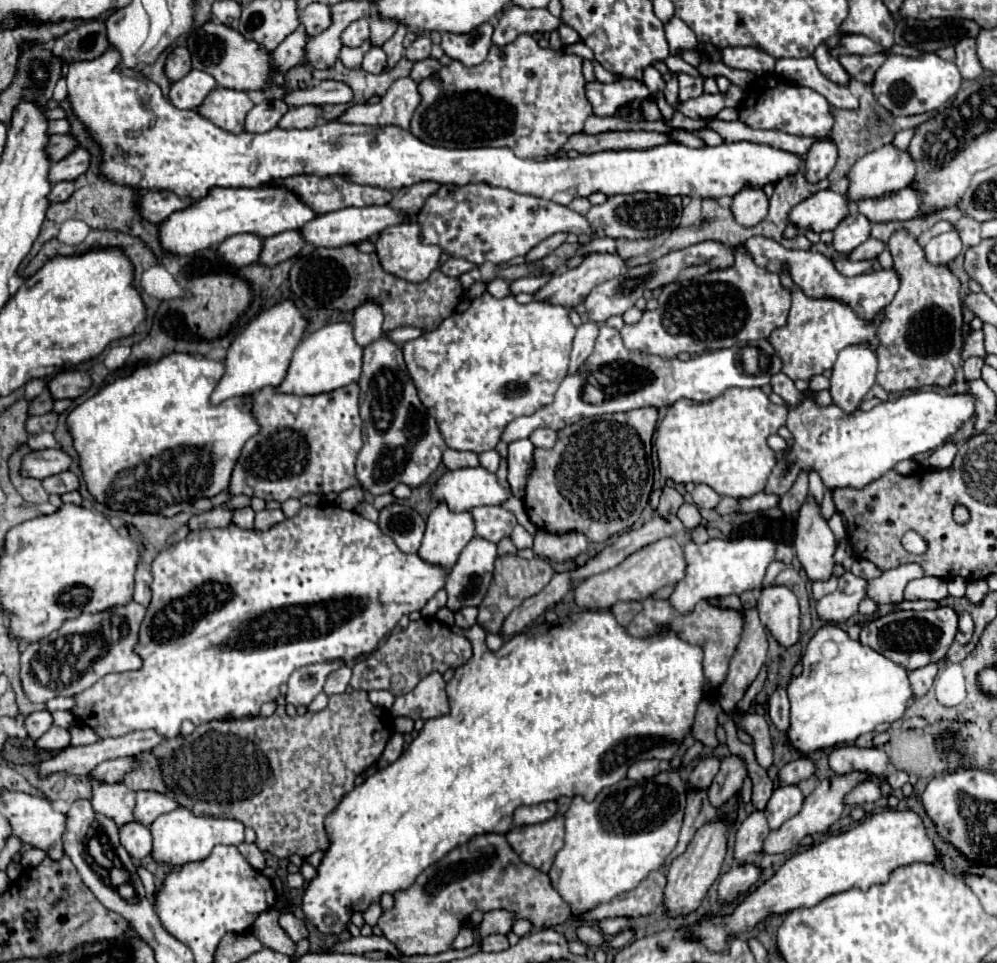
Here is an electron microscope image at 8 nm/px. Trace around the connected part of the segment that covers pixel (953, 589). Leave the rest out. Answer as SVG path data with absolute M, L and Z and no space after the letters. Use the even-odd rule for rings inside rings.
M953 578L953 580L949 582L949 594L951 594L953 598L965 596L965 588L967 588L967 580L965 580L965 578Z

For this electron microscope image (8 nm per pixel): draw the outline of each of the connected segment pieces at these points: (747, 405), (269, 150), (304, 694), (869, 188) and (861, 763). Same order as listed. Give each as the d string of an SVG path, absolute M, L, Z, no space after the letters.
M729 388L721 396L709 402L679 400L669 406L667 416L657 426L657 456L661 476L675 484L709 484L717 494L731 498L747 498L765 488L767 476L775 466L775 454L767 446L767 436L775 434L787 420L787 410L769 402L761 388Z
M109 48L103 56L91 60L91 62L73 62L69 66L69 70L67 70L67 76L65 76L73 114L91 132L91 138L103 150L103 160L99 164L99 174L103 174L103 178L111 178L111 182L115 182L115 184L135 186L135 188L141 188L141 190L153 190L153 188L157 188L157 190L171 190L171 192L179 194L179 198L191 198L191 200L201 200L203 196L207 196L207 192L213 186L221 186L221 188L259 188L259 186L265 186L269 180L289 178L289 176L297 176L297 174L315 174L315 176L341 174L341 176L347 176L349 180L353 180L357 184L371 184L371 186L379 186L379 188L385 188L385 190L399 190L403 186L413 186L417 182L437 182L437 184L457 184L457 186L459 184L487 182L491 186L509 188L509 190L515 190L519 194L535 194L537 198L547 198L547 200L557 202L561 206L569 206L573 198L579 198L579 196L587 198L593 192L603 192L605 196L635 194L635 192L655 192L655 194L663 194L663 196L691 196L691 198L701 198L703 200L703 198L735 196L745 186L763 188L767 184L775 184L775 182L779 182L779 180L783 180L787 176L795 176L801 170L801 164L803 164L803 156L799 156L795 152L787 152L787 150L779 150L779 148L773 148L773 146L767 146L767 144L755 144L755 142L733 142L733 144L725 144L723 142L719 146L703 146L703 148L689 148L689 146L683 146L683 144L677 144L677 142L667 142L667 146L655 146L655 150L603 150L603 152L595 152L595 154L579 154L577 158L559 156L559 158L547 158L547 160L525 160L525 158L515 156L509 148L465 148L465 150L459 148L459 150L449 150L449 148L441 148L441 146L429 146L429 144L421 142L419 138L415 138L409 130L403 130L403 128L397 128L397 126L377 128L377 126L359 126L359 124L329 122L329 124L323 124L323 126L315 126L311 130L281 130L281 128L275 128L275 130L269 130L269 132L263 132L263 134L249 134L249 132L231 134L231 132L225 132L225 130L217 128L213 122L209 122L207 118L203 118L197 110L179 110L179 108L175 108L169 100L163 98L161 88L155 82L151 82L149 78L145 78L139 70L125 68L125 70L115 72L115 66L119 64L119 60L121 60L119 52L113 50L113 48Z
M333 660L295 670L287 682L287 702L293 706L309 706L311 700L323 690L327 674L337 670L341 664L341 660Z
M885 144L883 148L871 152L871 154L865 154L849 170L849 174L847 174L849 190L845 192L845 198L849 200L849 204L857 204L859 200L867 200L867 198L881 198L883 194L891 194L891 192L901 190L903 186L909 186L913 176L915 176L913 158L907 152L897 150L893 144Z
M841 746L831 750L829 766L835 774L851 774L851 770L863 770L871 774L871 778L879 780L881 794L891 796L895 790L887 782L889 758L879 748L857 748L857 746Z

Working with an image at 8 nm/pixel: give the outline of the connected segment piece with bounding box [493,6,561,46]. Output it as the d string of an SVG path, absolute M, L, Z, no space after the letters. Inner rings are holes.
M509 6L497 20L499 34L493 34L493 42L499 46L511 44L519 34L553 32L561 24L549 10L525 10L521 6Z

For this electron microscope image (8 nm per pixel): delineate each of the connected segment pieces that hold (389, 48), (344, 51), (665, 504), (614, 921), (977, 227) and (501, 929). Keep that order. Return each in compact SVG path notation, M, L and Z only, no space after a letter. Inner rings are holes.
M399 24L397 32L393 34L393 38L383 44L383 50L385 50L385 54L387 54L387 70L391 70L391 68L401 60L401 56L403 56L403 46L401 46L401 42L403 42L403 36L405 36L405 34L407 34L407 28L405 28L403 24Z
M365 42L357 48L347 48L343 46L341 48L341 54L339 54L339 60L345 64L345 68L361 68L361 62L363 62L363 54L371 48L371 42Z
M665 486L663 492L661 492L661 502L659 502L659 508L657 508L657 514L663 516L663 514L673 514L679 510L679 506L683 504L683 496L671 488L671 486Z
M607 918L607 920L601 920L601 930L605 934L617 934L621 930L625 930L629 926L629 918Z
M963 216L955 224L955 230L959 232L963 246L977 246L981 242L981 224L969 216Z
M491 910L485 914L481 928L479 928L479 940L487 934L507 934L515 922L515 916L507 910Z

